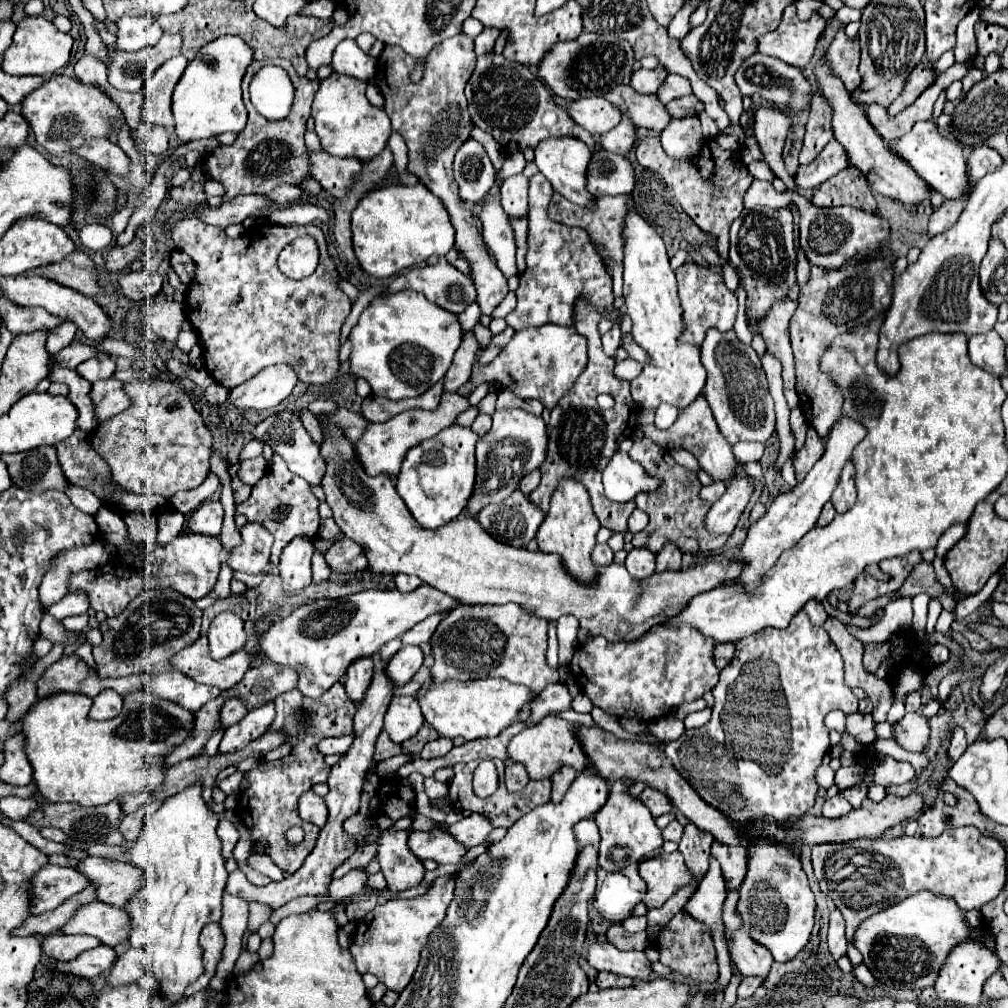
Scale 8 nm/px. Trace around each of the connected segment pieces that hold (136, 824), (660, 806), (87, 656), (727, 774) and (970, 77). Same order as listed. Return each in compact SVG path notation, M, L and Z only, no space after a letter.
M145 805L139 807L137 811L133 811L133 815L123 815L119 821L117 831L123 835L123 839L127 843L133 843L133 839L137 839L137 835L141 833L141 823L145 817Z
M647 787L647 789L639 795L639 799L649 807L649 811L651 811L653 817L659 817L659 815L663 815L663 813L669 813L669 811L673 809L671 799L669 799L665 793L661 793L661 791L657 791L657 789L651 789L651 787Z
M85 641L84 645L81 645L75 651L75 654L82 658L89 665L89 669L95 673L95 661L93 661L92 648L92 645L88 641Z
M799 611L787 629L763 629L755 635L749 635L745 639L741 639L737 643L737 655L731 659L731 663L721 671L721 677L719 677L719 683L713 687L713 697L715 697L715 703L713 703L713 715L709 719L709 723L705 723L703 727L697 727L697 729L687 729L685 735L681 735L677 741L671 741L665 745L665 755L667 759L673 763L673 767L681 773L681 777L695 789L695 793L711 807L719 809L737 829L743 829L747 827L749 823L769 815L775 819L777 825L785 827L789 823L791 817L801 817L805 815L813 803L815 803L815 797L817 797L817 789L819 785L815 783L815 769L821 765L821 759L823 755L829 751L829 729L825 727L823 719L829 711L833 709L841 709L843 713L855 713L857 711L857 697L851 693L851 689L845 685L845 677L843 677L843 659L837 651L837 647L831 643L827 631L823 627L813 627L809 623L809 617L805 615L805 611Z
M972 68L968 74L961 80L962 82L962 97L971 89L971 87L984 78L983 71L978 68Z

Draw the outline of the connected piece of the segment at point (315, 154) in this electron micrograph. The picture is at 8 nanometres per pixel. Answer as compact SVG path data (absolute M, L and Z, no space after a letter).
M307 151L311 179L319 181L321 187L333 197L341 197L353 183L353 175L361 171L361 161L347 157L333 157L327 151Z

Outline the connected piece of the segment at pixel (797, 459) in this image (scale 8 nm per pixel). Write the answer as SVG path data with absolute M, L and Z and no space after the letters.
M809 427L806 434L805 445L795 453L793 463L795 463L795 479L801 483L805 475L811 471L811 467L821 459L825 451L823 439L817 435L813 427Z

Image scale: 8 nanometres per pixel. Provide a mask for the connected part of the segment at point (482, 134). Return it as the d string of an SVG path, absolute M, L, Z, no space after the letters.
M474 126L471 131L471 137L483 145L490 161L496 170L496 174L498 174L503 166L506 156L505 149L503 149L503 147L501 147L501 145L499 145L493 139L493 137L491 137L491 135L489 135L489 133L479 129L476 126Z

